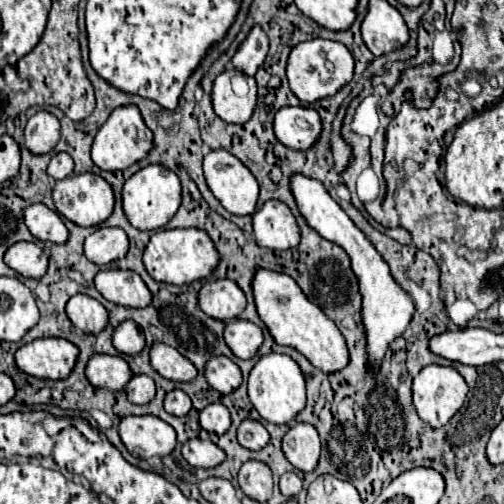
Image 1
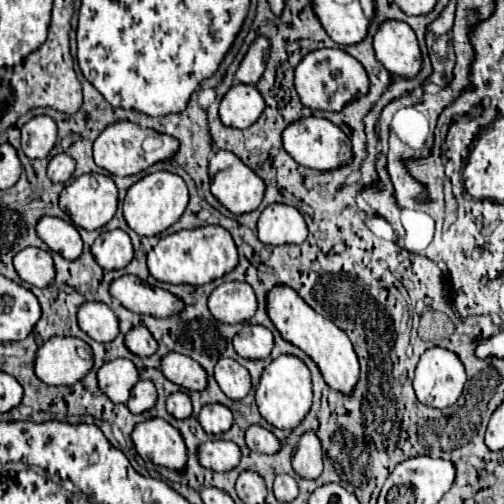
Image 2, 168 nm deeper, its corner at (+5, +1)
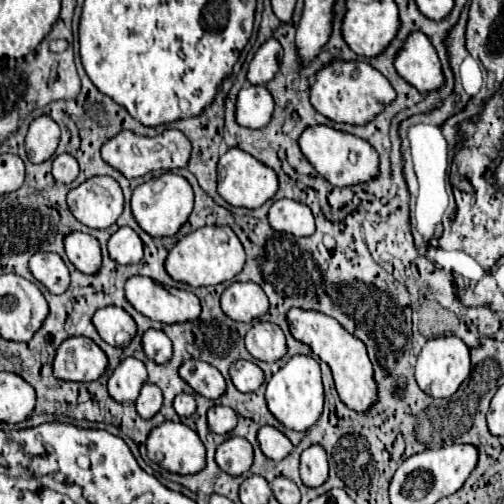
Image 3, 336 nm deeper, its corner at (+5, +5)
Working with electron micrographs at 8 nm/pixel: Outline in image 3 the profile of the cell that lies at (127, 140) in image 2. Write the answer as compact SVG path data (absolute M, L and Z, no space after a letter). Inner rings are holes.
M168 129L156 137L138 137L132 131L122 131L102 147L102 159L114 169L118 169L126 179L134 179L150 171L170 171L176 167L186 167L190 151L192 151L190 141L186 139L184 133L176 129Z

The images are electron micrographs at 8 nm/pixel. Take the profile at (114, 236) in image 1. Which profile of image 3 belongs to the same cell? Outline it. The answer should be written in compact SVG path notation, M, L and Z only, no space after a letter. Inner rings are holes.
M120 227L108 241L108 251L110 257L120 263L120 265L128 265L128 263L140 263L144 257L144 245L142 239L138 237L138 233L130 227Z

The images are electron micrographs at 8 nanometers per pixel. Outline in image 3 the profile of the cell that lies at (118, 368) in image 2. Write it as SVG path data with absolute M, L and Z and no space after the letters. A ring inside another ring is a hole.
M124 359L108 381L108 391L118 403L134 403L146 383L146 367L138 359Z

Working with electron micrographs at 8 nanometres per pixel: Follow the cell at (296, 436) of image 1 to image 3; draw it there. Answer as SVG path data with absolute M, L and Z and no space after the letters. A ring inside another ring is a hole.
M312 445L302 453L300 475L306 487L320 487L328 479L328 459L320 445Z

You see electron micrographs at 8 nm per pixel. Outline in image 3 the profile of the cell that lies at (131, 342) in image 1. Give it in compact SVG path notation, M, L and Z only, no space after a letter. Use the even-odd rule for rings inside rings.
M148 329L142 337L142 345L144 345L146 357L158 365L170 361L170 357L172 357L172 341L168 339L168 335L164 331Z

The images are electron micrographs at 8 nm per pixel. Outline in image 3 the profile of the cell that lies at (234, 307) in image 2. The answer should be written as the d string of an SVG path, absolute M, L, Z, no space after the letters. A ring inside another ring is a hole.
M232 283L222 293L222 311L234 321L252 321L270 307L266 293L256 283Z

